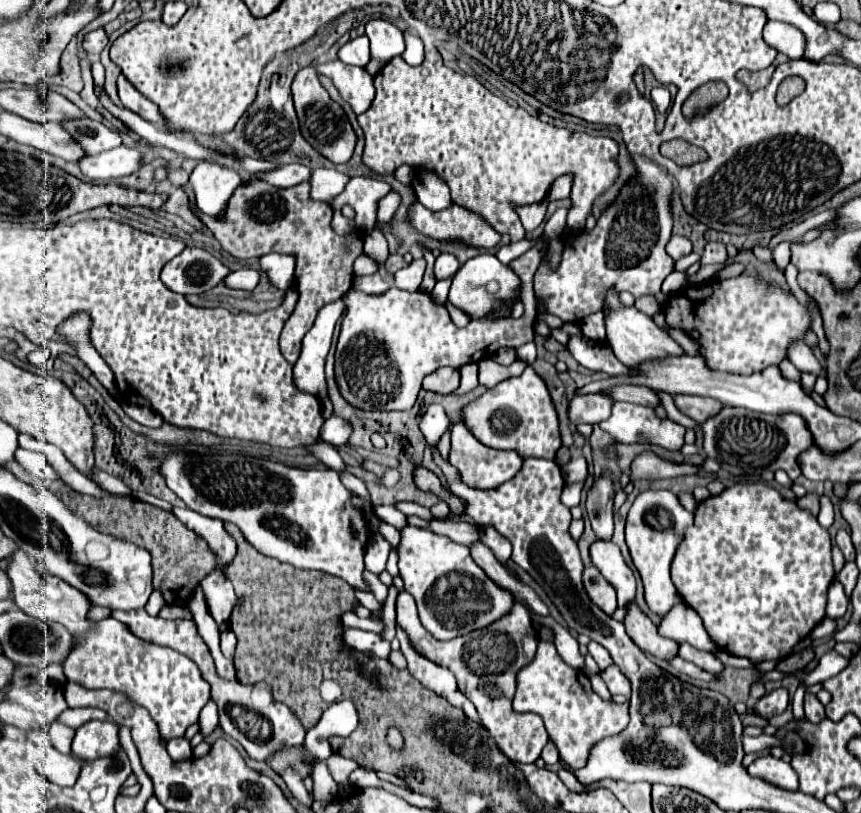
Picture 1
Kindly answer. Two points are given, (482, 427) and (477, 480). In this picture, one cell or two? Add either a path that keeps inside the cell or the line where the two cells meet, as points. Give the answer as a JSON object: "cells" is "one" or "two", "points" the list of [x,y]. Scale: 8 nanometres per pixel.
{"cells":"two","points":[[461,418],[465,426],[468,427],[469,432],[472,432],[473,436],[481,444],[499,450],[516,450],[522,456],[522,459]]}

